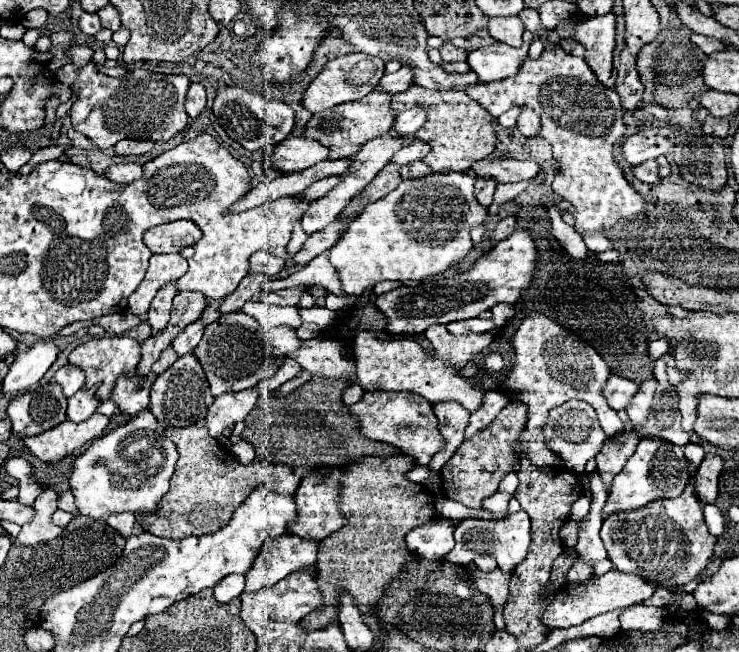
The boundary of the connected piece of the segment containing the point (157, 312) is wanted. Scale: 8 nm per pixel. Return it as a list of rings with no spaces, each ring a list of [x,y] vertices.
[[[170,281],[152,299],[152,305],[148,311],[148,323],[152,327],[152,333],[158,333],[160,329],[164,329],[168,325],[174,295],[176,295],[176,281]]]

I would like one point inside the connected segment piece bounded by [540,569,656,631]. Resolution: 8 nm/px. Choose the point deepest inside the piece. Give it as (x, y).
(615, 590)

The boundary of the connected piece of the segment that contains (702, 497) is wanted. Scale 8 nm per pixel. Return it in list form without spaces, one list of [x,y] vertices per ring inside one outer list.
[[[706,455],[694,477],[694,491],[702,505],[714,503],[718,497],[718,475],[722,471],[722,459],[716,455]]]

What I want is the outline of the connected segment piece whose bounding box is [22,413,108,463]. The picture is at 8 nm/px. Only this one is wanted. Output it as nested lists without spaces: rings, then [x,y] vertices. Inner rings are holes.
[[[94,413],[82,423],[64,421],[44,433],[24,437],[22,441],[44,463],[58,463],[60,459],[72,455],[76,449],[84,447],[88,441],[100,437],[108,425],[108,417]]]

